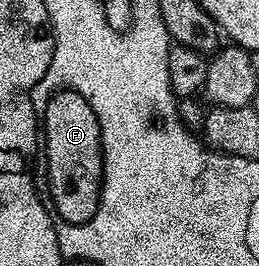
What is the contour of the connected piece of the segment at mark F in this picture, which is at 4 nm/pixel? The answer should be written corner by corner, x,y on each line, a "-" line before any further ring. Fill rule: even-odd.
75,90
55,91
42,112
42,138
55,215
62,222
87,223
99,207
103,174
102,133
88,100

